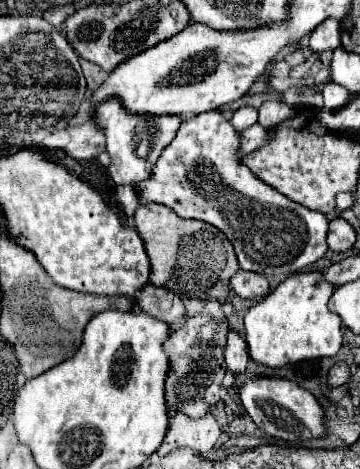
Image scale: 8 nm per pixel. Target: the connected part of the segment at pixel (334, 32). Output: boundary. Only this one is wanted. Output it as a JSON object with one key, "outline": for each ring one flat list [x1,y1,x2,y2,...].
{"outline":[[328,18,320,26,314,28,310,36,310,50,312,52,324,52,324,50,336,50,340,46,340,22]]}

